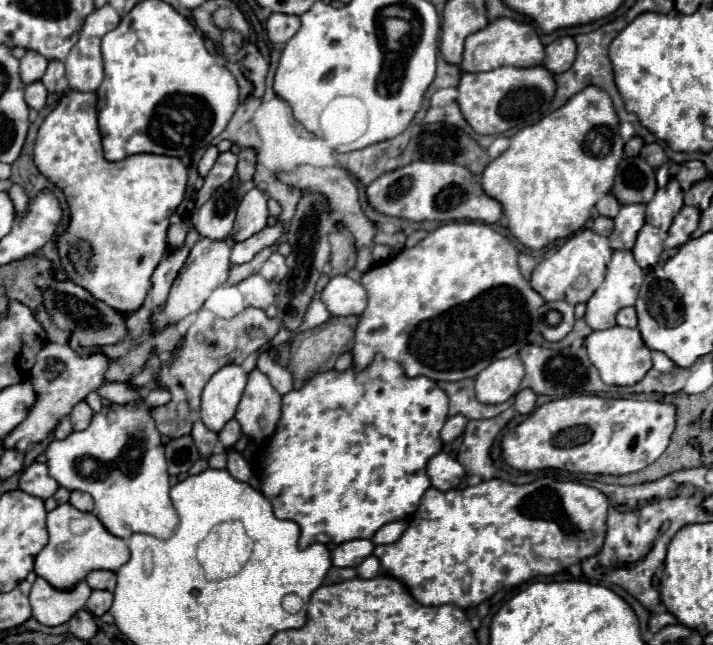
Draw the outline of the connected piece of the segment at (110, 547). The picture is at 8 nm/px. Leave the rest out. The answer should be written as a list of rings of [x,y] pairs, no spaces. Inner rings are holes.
[[[70,503],[58,505],[54,511],[50,511],[48,519],[46,519],[46,527],[48,527],[50,539],[48,539],[46,547],[38,553],[34,571],[36,571],[36,575],[44,577],[50,585],[54,585],[58,589],[72,589],[78,581],[82,581],[94,569],[118,571],[130,559],[128,543],[124,539],[110,535],[104,529],[104,525],[98,521],[96,515],[82,513],[76,507],[72,507]],[[64,543],[68,545],[68,551],[60,553],[58,547]]]

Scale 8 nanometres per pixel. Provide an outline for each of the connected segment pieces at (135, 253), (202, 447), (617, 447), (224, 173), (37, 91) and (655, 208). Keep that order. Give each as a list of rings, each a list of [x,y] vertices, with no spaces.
[[[80,91],[64,93],[58,107],[40,125],[34,145],[34,163],[40,167],[40,173],[66,195],[70,207],[70,223],[56,239],[66,279],[84,287],[90,295],[96,295],[96,299],[108,303],[122,315],[140,309],[150,289],[150,277],[166,253],[166,231],[172,213],[184,199],[188,168],[180,158],[164,155],[132,155],[118,163],[106,161],[102,157],[96,121],[96,95]]]
[[[202,421],[194,423],[194,429],[192,429],[190,435],[192,435],[192,439],[194,439],[194,443],[196,443],[202,457],[210,457],[214,453],[214,447],[218,443],[218,435],[214,431],[206,429]]]
[[[570,395],[550,401],[534,409],[516,429],[502,437],[504,461],[518,471],[536,469],[564,469],[570,473],[602,473],[624,475],[648,467],[668,447],[670,435],[676,427],[676,407],[660,401],[642,399],[610,399],[598,395]]]
[[[226,151],[226,153],[220,153],[216,165],[212,167],[212,171],[208,173],[208,177],[204,179],[204,187],[198,191],[198,197],[196,197],[196,207],[204,205],[210,195],[220,187],[224,185],[228,179],[232,179],[234,175],[234,169],[236,169],[236,155],[232,151]]]
[[[40,81],[26,85],[26,95],[24,95],[24,99],[26,99],[28,107],[40,111],[40,109],[46,105],[46,95],[48,95],[48,93],[46,93],[46,87],[44,87]]]
[[[672,179],[666,187],[658,189],[654,199],[646,205],[646,223],[652,223],[662,231],[668,231],[672,219],[680,213],[682,205],[682,189],[678,181]]]

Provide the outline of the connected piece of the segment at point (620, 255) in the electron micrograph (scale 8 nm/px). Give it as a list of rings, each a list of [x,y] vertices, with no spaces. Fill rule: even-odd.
[[[614,251],[612,255],[612,261],[608,263],[608,273],[606,273],[606,279],[604,283],[598,287],[598,291],[592,295],[592,299],[586,303],[586,315],[584,315],[584,321],[592,327],[592,329],[610,329],[616,325],[616,313],[622,309],[622,307],[628,307],[628,305],[634,305],[636,297],[638,297],[638,291],[640,291],[640,283],[644,279],[644,273],[642,269],[636,265],[634,257],[630,251]]]

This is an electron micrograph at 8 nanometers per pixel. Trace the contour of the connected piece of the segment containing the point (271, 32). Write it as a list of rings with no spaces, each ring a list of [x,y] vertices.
[[[272,13],[266,21],[266,33],[268,41],[274,45],[284,45],[296,31],[300,29],[300,17],[296,15],[284,15],[284,13]]]

